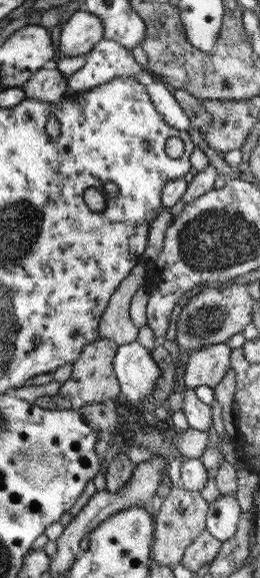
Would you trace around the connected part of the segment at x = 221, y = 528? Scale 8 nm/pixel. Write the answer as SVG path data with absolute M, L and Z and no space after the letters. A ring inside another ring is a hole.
M220 496L216 502L208 504L206 514L206 530L220 540L222 544L226 540L232 540L240 526L240 506L234 496Z

